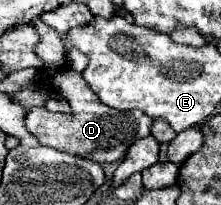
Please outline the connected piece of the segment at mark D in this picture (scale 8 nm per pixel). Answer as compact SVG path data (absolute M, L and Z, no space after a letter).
M73 70L59 71L54 79L52 86L58 88L59 92L64 92L72 113L62 115L62 113L50 113L42 107L34 107L26 115L26 129L40 141L40 145L48 145L60 151L68 151L72 155L80 155L98 163L108 163L108 161L120 161L124 159L128 147L142 137L150 135L152 119L134 109L134 111L116 111L100 103L98 95L88 87L82 75Z

